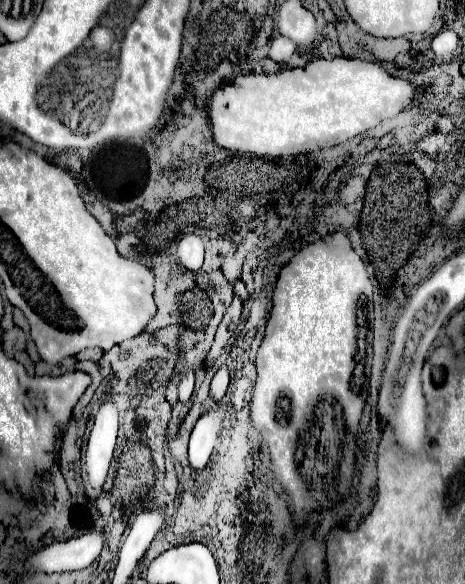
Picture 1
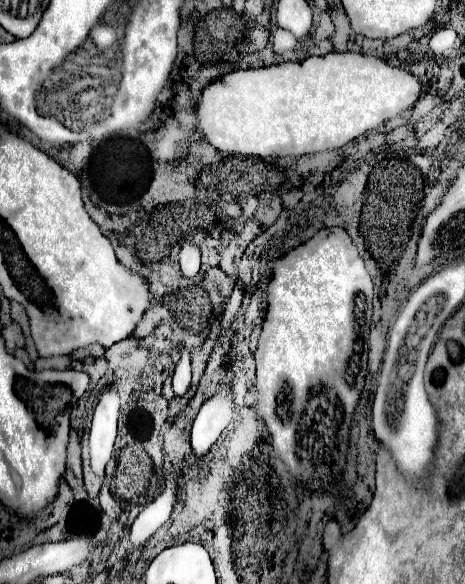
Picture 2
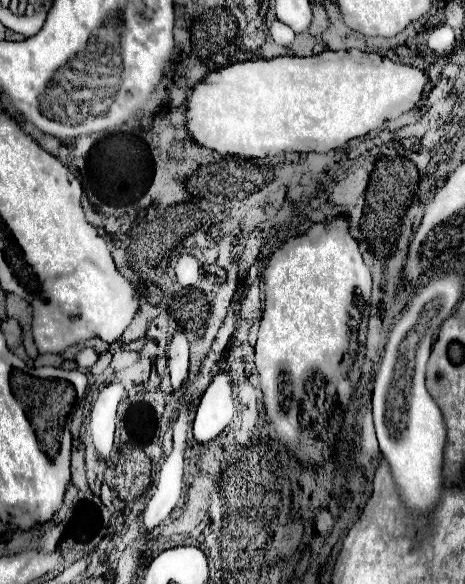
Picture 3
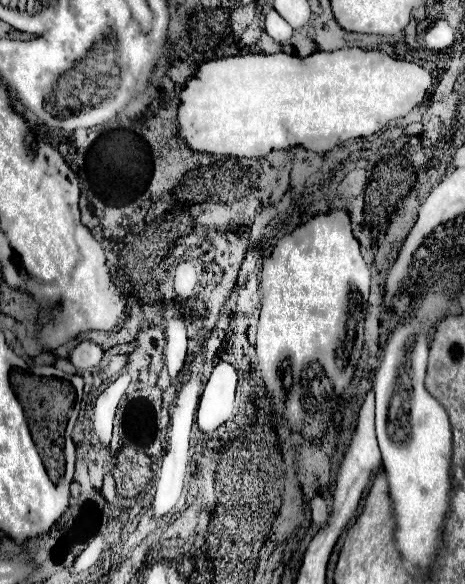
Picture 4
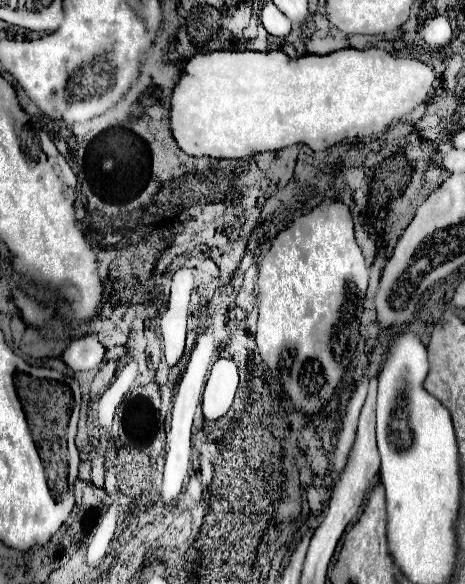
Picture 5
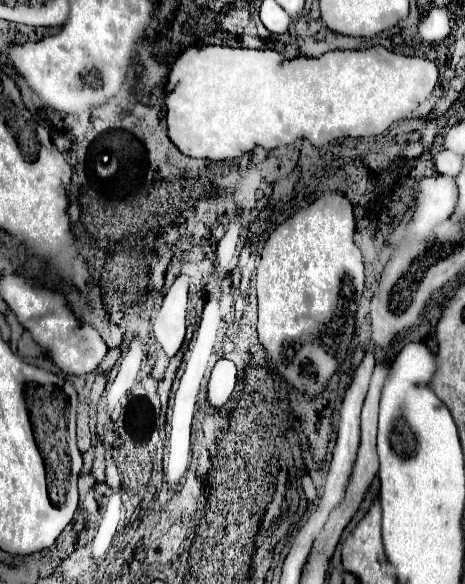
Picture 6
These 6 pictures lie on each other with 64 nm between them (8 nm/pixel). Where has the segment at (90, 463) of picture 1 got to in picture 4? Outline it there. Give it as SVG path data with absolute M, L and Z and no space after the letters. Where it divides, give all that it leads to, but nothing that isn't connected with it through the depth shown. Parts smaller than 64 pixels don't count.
M106 388L96 398L94 408L92 408L92 430L96 432L96 438L104 448L110 448L112 422L114 422L116 406L118 406L118 396L114 396L110 388Z

